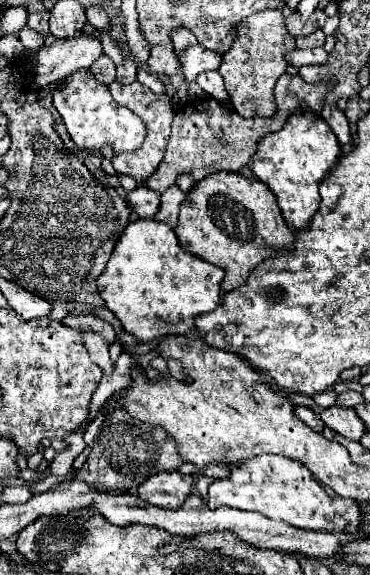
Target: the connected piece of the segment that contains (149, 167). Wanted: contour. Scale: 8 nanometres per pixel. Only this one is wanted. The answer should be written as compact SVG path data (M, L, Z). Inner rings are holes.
M113 82L113 84L109 84L109 92L111 92L111 96L115 98L117 104L121 104L125 108L131 108L145 122L145 126L147 126L147 136L145 136L145 142L143 142L143 146L139 150L113 156L113 160L111 160L113 162L113 168L119 174L127 174L127 176L135 178L137 182L143 182L143 180L147 180L157 170L159 162L165 156L167 138L169 138L169 126L171 126L171 120L173 120L175 110L173 110L171 100L167 96L157 96L157 94L153 94L149 88L145 88L139 82L133 82L133 84Z

